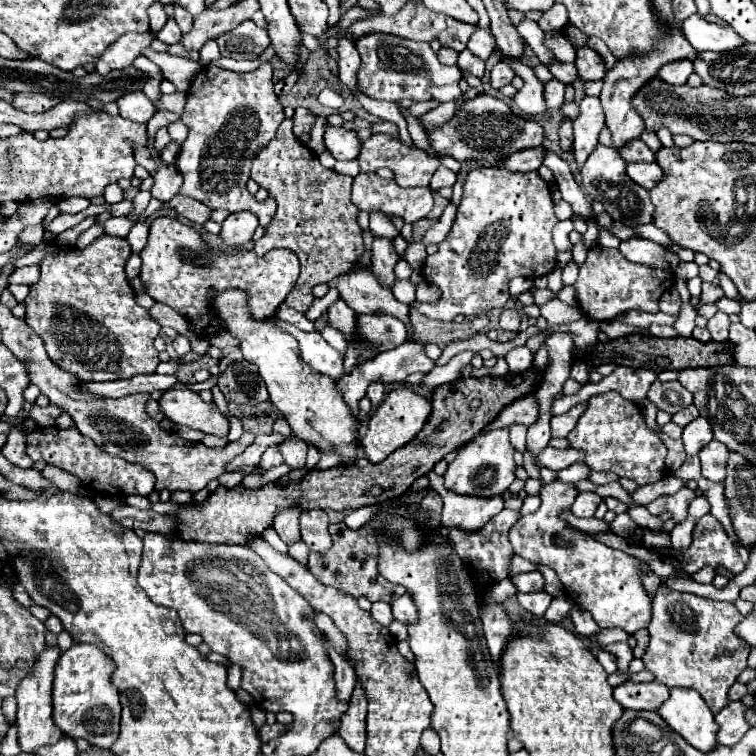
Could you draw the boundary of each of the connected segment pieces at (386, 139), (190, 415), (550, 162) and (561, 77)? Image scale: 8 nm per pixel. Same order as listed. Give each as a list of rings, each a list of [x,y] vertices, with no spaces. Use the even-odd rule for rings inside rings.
[[[385,133],[371,135],[369,139],[365,139],[363,145],[361,145],[361,151],[357,155],[357,161],[359,161],[363,173],[371,173],[371,171],[377,171],[381,167],[391,169],[399,187],[419,187],[419,185],[429,187],[431,175],[439,167],[437,157],[431,157],[417,147],[407,147],[399,141],[399,137],[391,137],[391,135],[385,135]]]
[[[169,389],[161,395],[159,407],[175,425],[187,425],[217,437],[225,437],[229,431],[229,421],[219,413],[219,409],[213,403],[201,401],[195,391]]]
[[[545,151],[543,165],[547,165],[547,167],[553,171],[555,183],[557,183],[557,187],[559,187],[559,191],[561,191],[561,197],[571,203],[573,213],[581,215],[581,217],[587,221],[587,217],[593,213],[593,211],[591,211],[591,203],[587,203],[583,191],[581,191],[579,185],[575,183],[569,165],[567,165],[559,155],[555,155],[555,153],[551,153],[551,151]]]
[[[551,63],[551,65],[547,65],[549,67],[549,71],[553,73],[553,77],[557,79],[557,81],[561,81],[561,83],[573,83],[575,79],[577,79],[577,69],[575,69],[575,65],[567,65],[567,63]]]

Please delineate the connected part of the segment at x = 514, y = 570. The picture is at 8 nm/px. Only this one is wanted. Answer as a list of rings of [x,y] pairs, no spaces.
[[[511,557],[511,567],[509,567],[509,579],[511,577],[515,577],[515,575],[519,575],[519,573],[523,573],[523,571],[533,571],[535,569],[535,565],[533,563],[529,563],[529,561],[525,561],[523,557]]]

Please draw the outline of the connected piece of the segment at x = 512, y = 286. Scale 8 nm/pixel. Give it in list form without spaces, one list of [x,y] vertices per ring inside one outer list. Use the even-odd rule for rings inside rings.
[[[515,277],[515,279],[511,279],[511,283],[509,283],[509,295],[511,295],[511,297],[517,297],[519,293],[529,291],[531,287],[533,287],[533,279],[519,279],[519,277]]]

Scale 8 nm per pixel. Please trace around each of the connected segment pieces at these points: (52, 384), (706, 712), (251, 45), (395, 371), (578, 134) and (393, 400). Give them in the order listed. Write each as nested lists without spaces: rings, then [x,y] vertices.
[[[47,357],[47,363],[29,363],[29,375],[31,383],[35,383],[43,395],[49,397],[51,403],[63,407],[75,421],[75,427],[93,439],[103,451],[107,451],[113,457],[121,457],[129,463],[137,463],[149,471],[155,473],[155,489],[167,489],[167,491],[189,491],[197,493],[199,489],[205,489],[209,481],[223,475],[227,469],[227,463],[233,461],[239,453],[247,449],[249,443],[257,437],[251,431],[245,431],[239,441],[227,443],[225,447],[207,447],[201,441],[185,441],[176,431],[159,427],[155,419],[151,419],[145,413],[145,403],[149,399],[149,393],[135,393],[125,395],[119,399],[109,397],[95,397],[95,395],[83,395],[75,387],[79,379],[51,363]]]
[[[671,689],[669,699],[657,709],[657,713],[695,749],[707,753],[717,745],[715,733],[719,727],[711,709],[695,689]]]
[[[243,21],[233,31],[217,39],[221,55],[231,59],[255,59],[269,43],[267,31],[259,29],[253,21]]]
[[[415,341],[415,343],[403,343],[391,351],[383,351],[379,353],[377,357],[369,359],[369,361],[363,361],[361,365],[355,365],[355,369],[351,373],[343,373],[337,381],[335,381],[335,387],[337,391],[343,395],[343,401],[349,405],[351,409],[351,415],[359,421],[359,401],[365,397],[365,391],[371,383],[375,381],[381,381],[381,383],[399,383],[403,381],[407,375],[419,371],[419,373],[427,373],[435,367],[435,361],[429,359],[424,352],[424,344]]]
[[[585,97],[579,103],[579,107],[581,107],[581,113],[573,121],[575,139],[573,139],[571,153],[577,161],[577,167],[581,169],[581,165],[587,161],[589,153],[597,145],[597,137],[599,137],[599,131],[605,127],[605,119],[603,119],[603,107],[599,103],[599,97]]]
[[[399,387],[399,389],[393,389],[385,399],[383,403],[375,409],[375,413],[371,415],[369,419],[369,425],[367,425],[367,433],[365,437],[361,439],[361,449],[363,449],[363,457],[371,463],[379,463],[383,461],[385,457],[389,457],[395,449],[407,445],[409,441],[413,441],[417,437],[417,433],[421,431],[421,427],[425,425],[427,417],[431,413],[431,401],[423,395],[417,395],[413,393],[411,389],[407,387]]]

